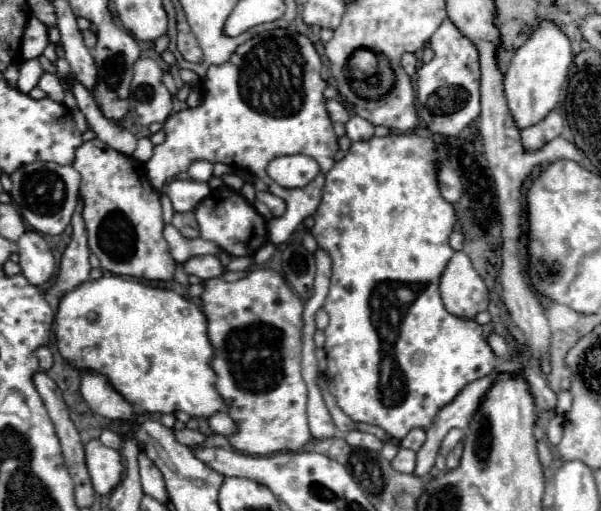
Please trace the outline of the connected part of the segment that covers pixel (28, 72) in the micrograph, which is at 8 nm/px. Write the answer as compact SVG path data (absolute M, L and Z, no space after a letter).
M37 59L23 61L21 73L19 73L19 81L17 81L17 89L21 93L29 93L39 83L41 75L43 75L43 69L41 69L41 65L39 65Z

